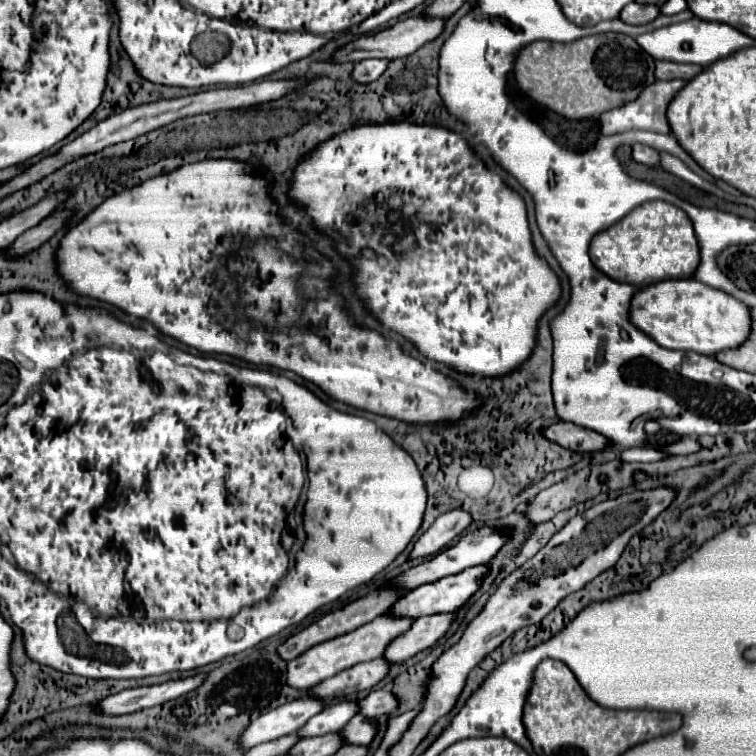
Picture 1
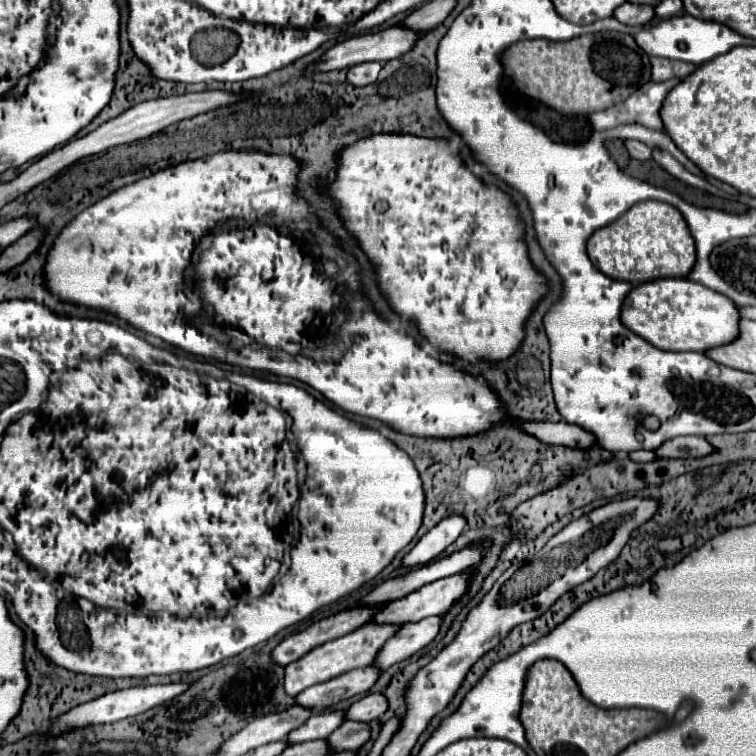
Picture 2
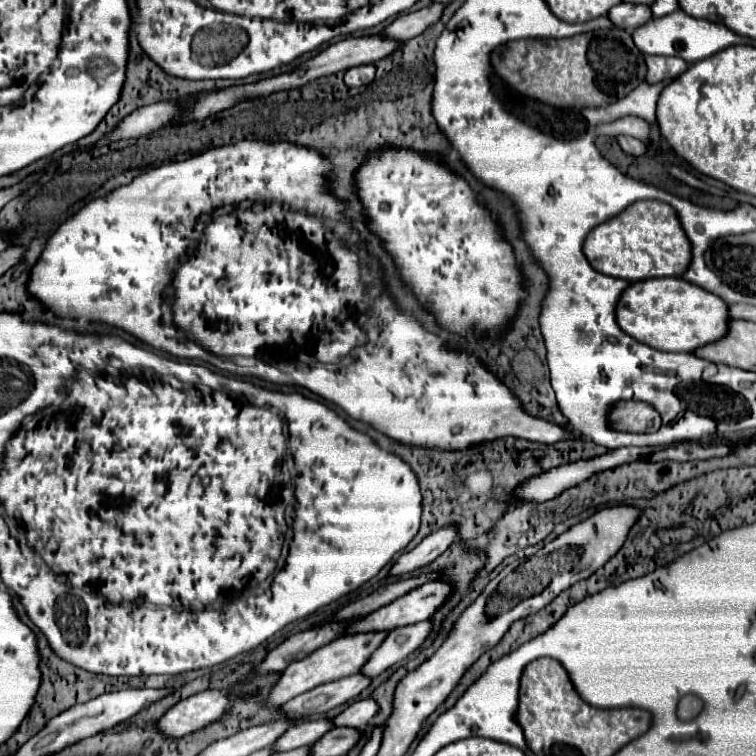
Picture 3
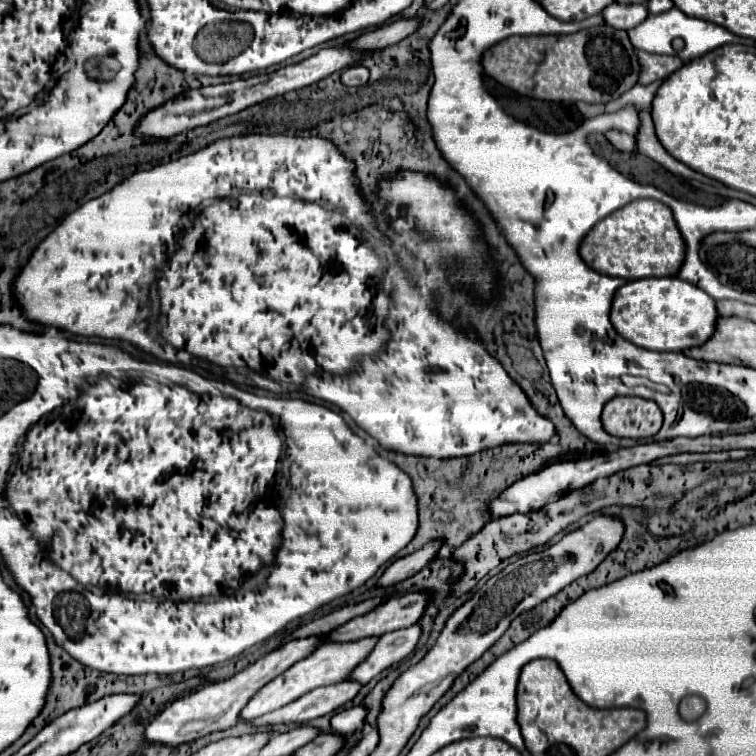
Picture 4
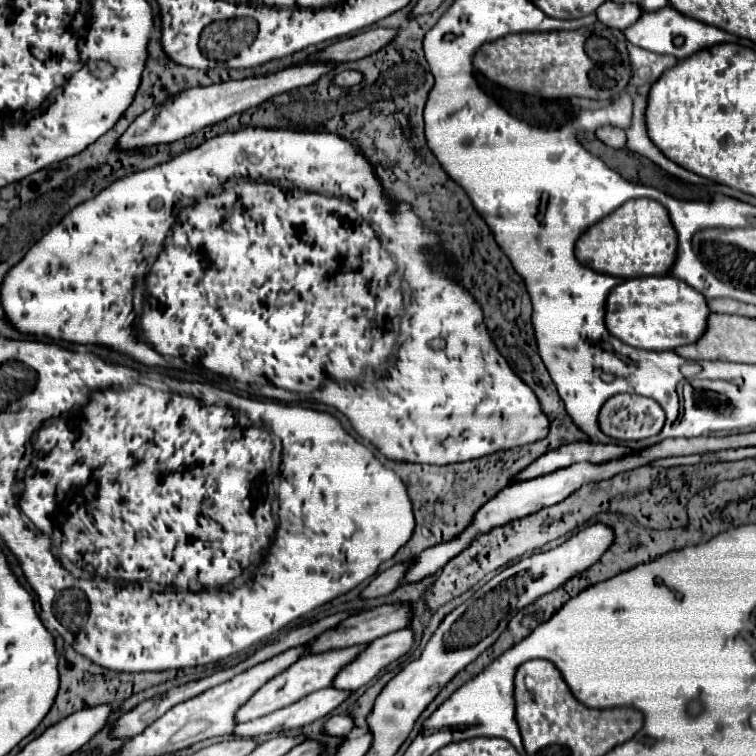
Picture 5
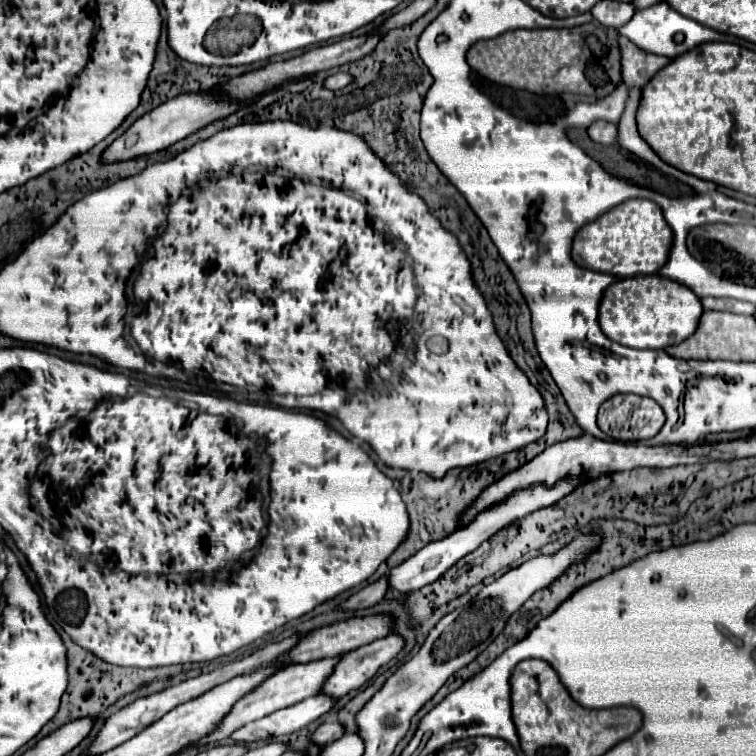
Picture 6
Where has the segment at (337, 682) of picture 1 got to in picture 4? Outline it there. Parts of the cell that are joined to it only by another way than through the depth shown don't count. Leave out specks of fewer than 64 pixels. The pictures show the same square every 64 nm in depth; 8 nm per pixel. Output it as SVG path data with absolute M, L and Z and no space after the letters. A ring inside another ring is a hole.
M342 680L338 684L314 688L312 692L300 696L298 700L278 708L270 714L256 718L254 724L276 726L276 724L288 724L288 722L300 722L300 724L310 722L318 716L334 712L336 708L344 706L346 702L350 702L360 692L360 688L362 688L362 684L356 680Z

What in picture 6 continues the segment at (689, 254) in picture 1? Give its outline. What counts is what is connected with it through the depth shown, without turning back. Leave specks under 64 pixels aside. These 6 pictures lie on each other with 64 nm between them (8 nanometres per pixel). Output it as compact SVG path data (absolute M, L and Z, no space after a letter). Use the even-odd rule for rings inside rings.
M632 198L580 228L580 238L576 234L572 244L572 260L582 268L612 274L616 278L658 274L658 270L668 262L672 242L674 232L670 230L660 206L646 198Z

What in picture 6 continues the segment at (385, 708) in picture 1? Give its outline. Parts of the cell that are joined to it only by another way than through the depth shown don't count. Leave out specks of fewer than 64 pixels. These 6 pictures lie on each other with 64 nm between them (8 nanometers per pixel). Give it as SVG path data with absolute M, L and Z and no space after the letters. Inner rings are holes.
M334 720L334 722L324 722L324 724L320 724L320 726L316 728L316 732L312 734L312 740L314 740L316 744L330 744L330 742L342 738L342 736L344 736L344 726Z

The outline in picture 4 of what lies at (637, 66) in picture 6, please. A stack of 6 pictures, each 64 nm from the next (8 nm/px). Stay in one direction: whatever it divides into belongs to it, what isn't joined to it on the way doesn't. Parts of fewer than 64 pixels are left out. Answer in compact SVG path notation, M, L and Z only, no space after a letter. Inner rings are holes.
M638 52L640 58L640 84L650 84L650 82L662 82L670 74L674 74L678 68L684 66L684 62L678 56L658 56L658 54L648 54L648 52Z

